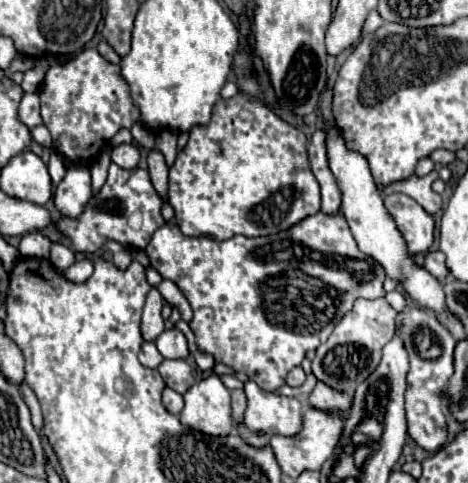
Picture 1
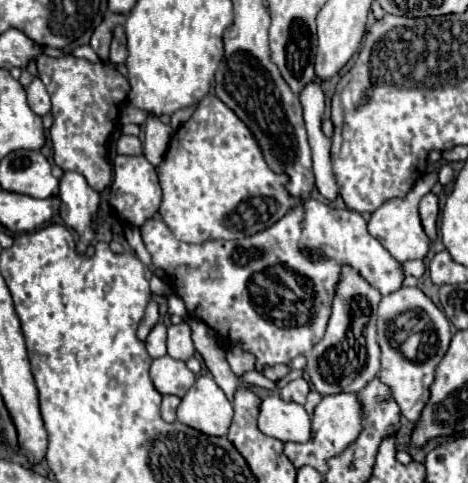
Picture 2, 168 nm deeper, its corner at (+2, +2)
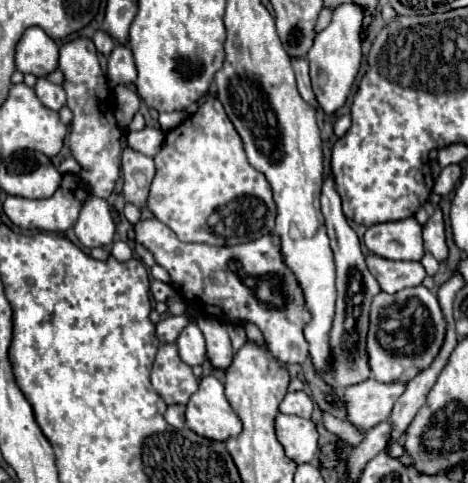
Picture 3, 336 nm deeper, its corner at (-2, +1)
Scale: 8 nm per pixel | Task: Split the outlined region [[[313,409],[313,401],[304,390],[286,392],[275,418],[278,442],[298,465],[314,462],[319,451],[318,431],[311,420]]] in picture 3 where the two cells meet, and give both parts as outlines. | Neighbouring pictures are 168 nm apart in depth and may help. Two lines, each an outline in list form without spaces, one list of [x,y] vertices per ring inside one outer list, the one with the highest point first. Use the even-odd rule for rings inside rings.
[[[304,390],[286,392],[279,406],[280,413],[298,415],[298,417],[305,417],[305,419],[311,419],[313,409],[313,401]]]
[[[278,412],[275,433],[284,452],[296,464],[314,462],[319,451],[318,431],[311,419]]]

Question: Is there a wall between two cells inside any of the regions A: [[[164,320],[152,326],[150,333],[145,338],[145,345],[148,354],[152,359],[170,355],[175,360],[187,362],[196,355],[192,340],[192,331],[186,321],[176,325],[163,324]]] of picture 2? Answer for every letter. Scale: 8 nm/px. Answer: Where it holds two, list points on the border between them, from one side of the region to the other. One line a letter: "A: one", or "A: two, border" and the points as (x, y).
A: two, border (168, 324), (166, 327), (167, 354)

